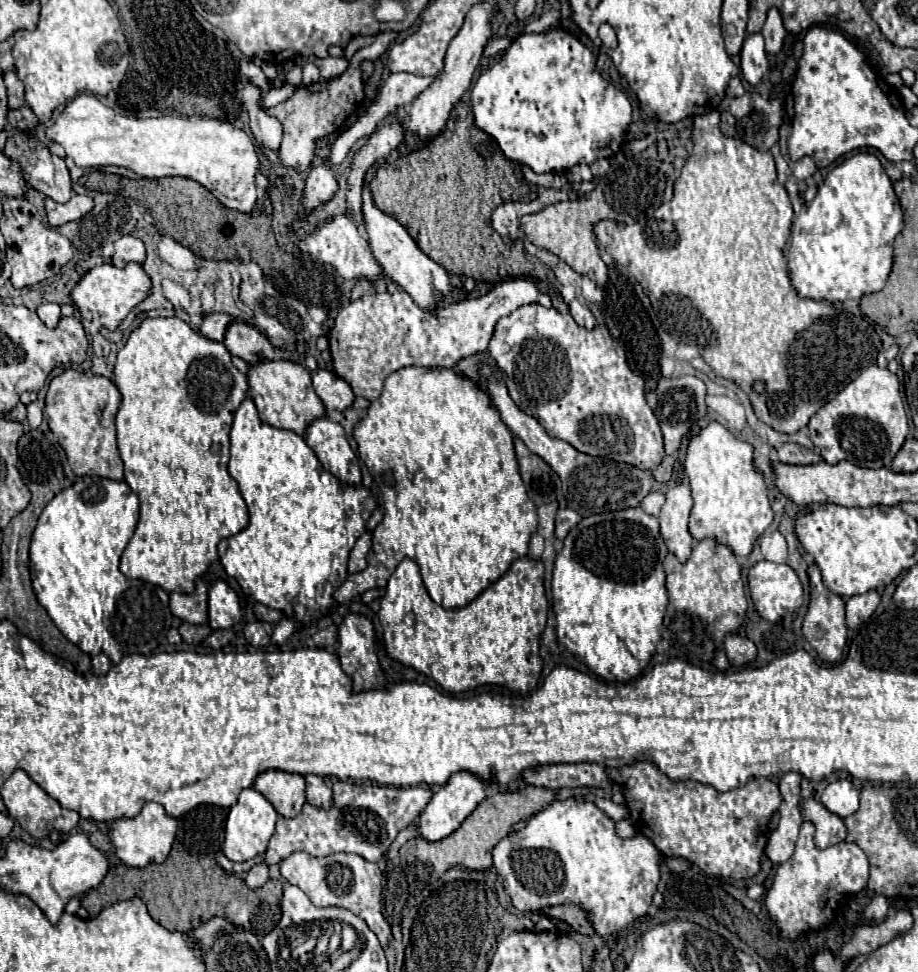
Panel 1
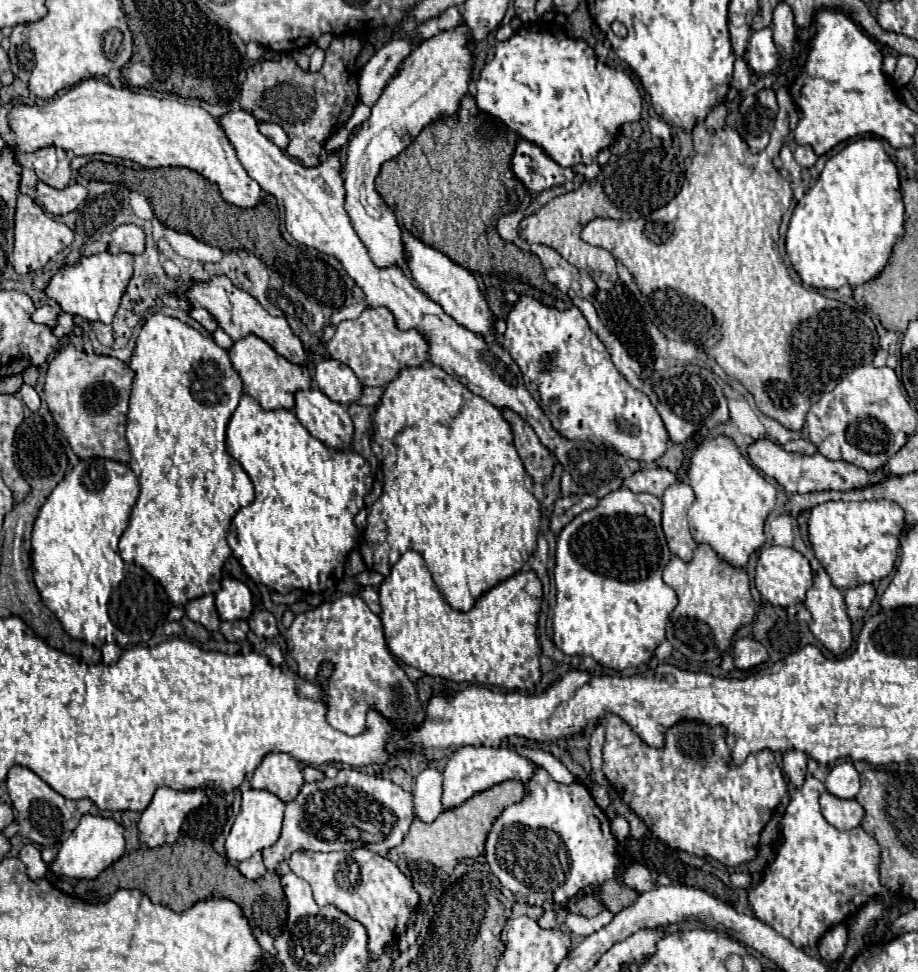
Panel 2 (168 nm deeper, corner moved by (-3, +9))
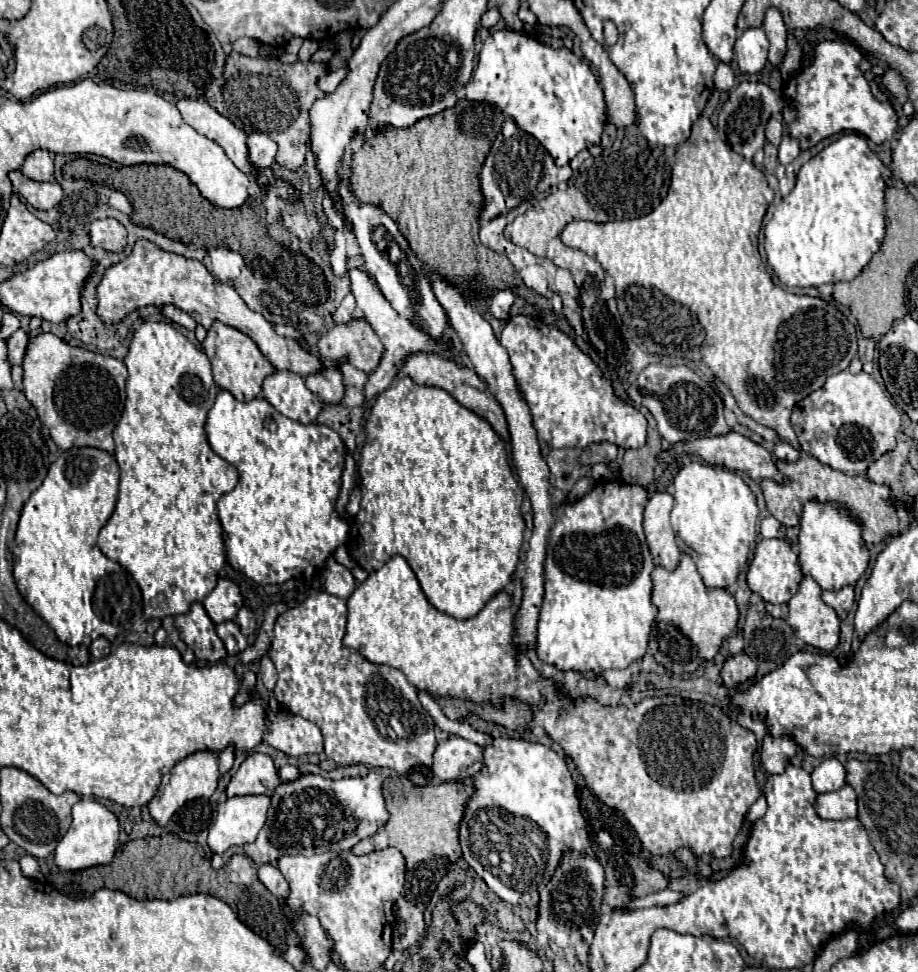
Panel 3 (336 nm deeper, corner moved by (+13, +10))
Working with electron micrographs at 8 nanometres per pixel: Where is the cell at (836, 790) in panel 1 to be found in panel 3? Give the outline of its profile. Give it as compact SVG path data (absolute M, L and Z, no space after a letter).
M828 758L812 772L812 786L818 794L840 790L846 784L846 770L836 758Z

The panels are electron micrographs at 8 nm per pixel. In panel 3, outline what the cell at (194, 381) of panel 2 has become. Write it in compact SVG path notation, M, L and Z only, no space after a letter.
M144 322L132 336L130 342L130 350L128 356L124 358L124 364L128 368L128 382L126 382L126 408L122 412L122 418L118 420L116 428L114 428L114 442L116 442L116 460L120 466L120 494L118 494L118 504L114 508L114 514L110 516L110 520L106 522L106 526L100 530L98 540L110 540L106 544L100 546L100 550L114 562L118 562L120 566L124 566L132 578L136 580L136 584L140 586L142 592L142 602L144 602L144 618L164 618L164 616L178 616L188 612L188 608L194 602L202 602L204 596L208 596L208 592L212 592L212 588L216 586L218 580L218 572L222 570L224 562L226 562L226 550L224 550L224 538L222 538L222 524L216 512L216 502L222 494L230 492L236 484L238 484L238 472L236 468L222 460L208 444L206 440L206 432L204 432L204 424L206 424L206 414L214 404L216 398L216 384L212 380L212 370L210 370L210 360L208 356L198 350L184 334L180 334L172 324L166 322Z

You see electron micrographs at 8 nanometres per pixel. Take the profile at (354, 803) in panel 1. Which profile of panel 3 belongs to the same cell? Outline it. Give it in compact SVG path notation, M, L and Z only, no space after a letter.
M370 770L364 778L330 780L318 774L302 774L294 782L282 782L272 796L268 820L244 852L256 864L276 866L284 854L322 854L350 850L358 840L376 834L388 822L388 810L382 796L382 776Z

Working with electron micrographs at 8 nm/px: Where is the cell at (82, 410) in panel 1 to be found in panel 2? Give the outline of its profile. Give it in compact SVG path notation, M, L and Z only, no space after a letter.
M74 345L60 349L50 361L44 399L56 425L64 431L64 437L80 459L102 457L118 463L130 461L124 429L132 379L134 373L124 361L104 355L86 355L84 351L74 349Z

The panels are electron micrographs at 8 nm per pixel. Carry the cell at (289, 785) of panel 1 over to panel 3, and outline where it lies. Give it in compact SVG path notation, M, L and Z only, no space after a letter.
M252 752L232 776L226 794L232 796L246 796L246 794L266 794L272 796L276 786L280 784L278 770L268 754Z

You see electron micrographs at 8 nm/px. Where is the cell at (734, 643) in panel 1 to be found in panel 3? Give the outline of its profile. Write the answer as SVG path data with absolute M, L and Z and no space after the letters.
M738 654L734 658L728 658L722 668L722 680L726 688L734 688L738 684L744 684L756 674L756 664L746 656Z

